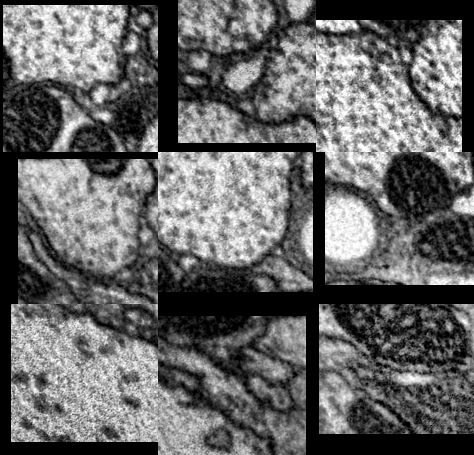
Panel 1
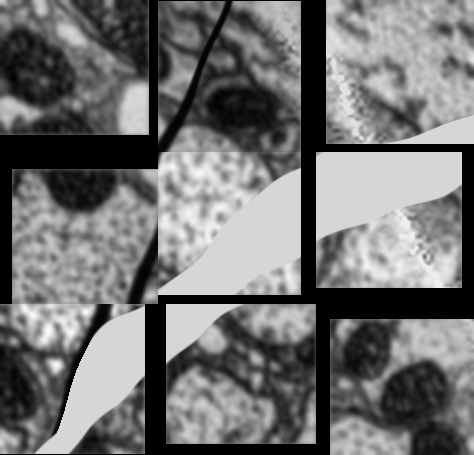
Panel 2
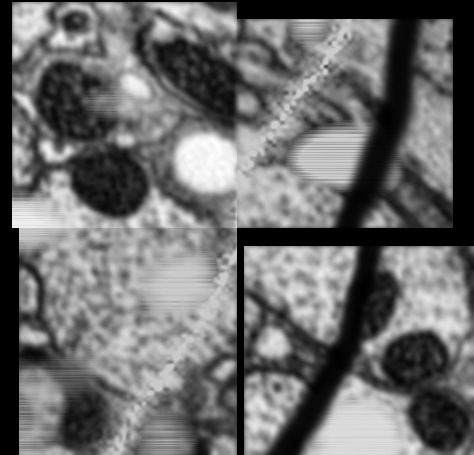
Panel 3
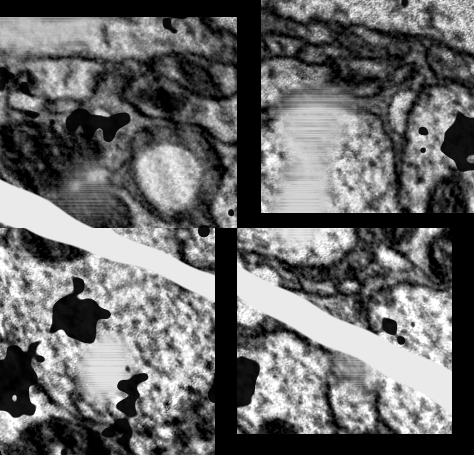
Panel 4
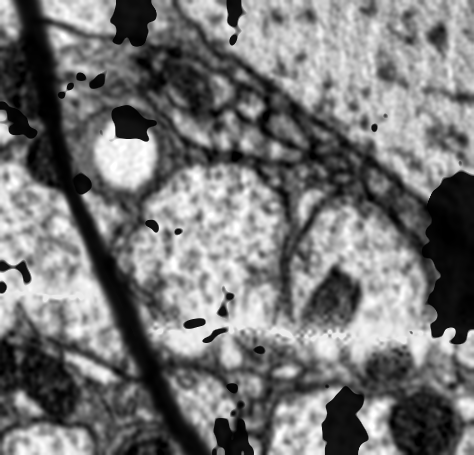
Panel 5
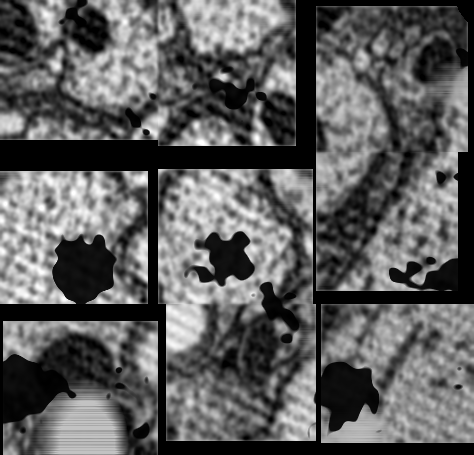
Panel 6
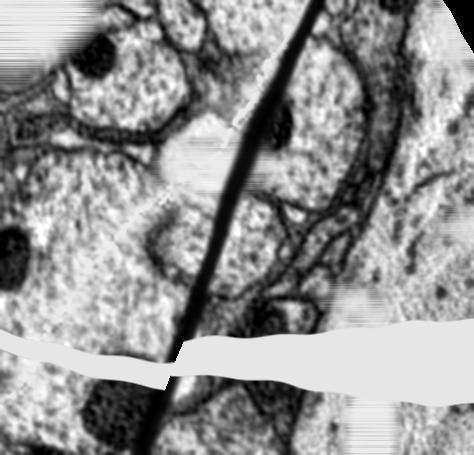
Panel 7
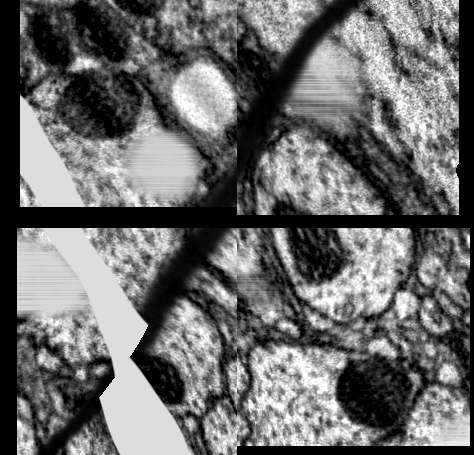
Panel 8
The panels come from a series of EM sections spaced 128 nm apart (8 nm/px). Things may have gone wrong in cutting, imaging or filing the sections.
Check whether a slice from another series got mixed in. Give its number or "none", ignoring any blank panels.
none

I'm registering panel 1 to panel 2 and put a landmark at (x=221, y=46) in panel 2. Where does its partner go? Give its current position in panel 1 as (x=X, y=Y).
(x=235, y=372)

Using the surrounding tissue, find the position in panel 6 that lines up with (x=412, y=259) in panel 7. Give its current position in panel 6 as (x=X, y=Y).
(x=409, y=311)

